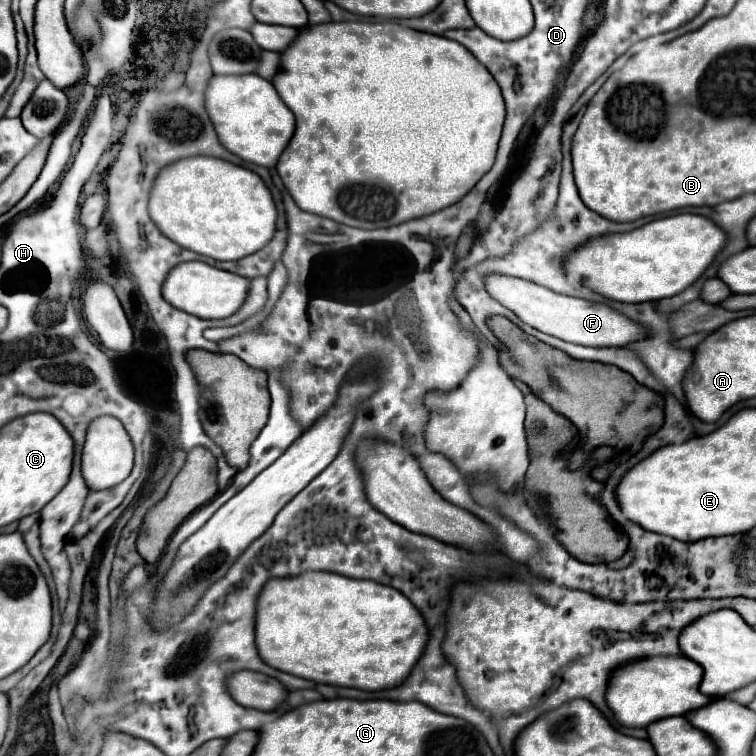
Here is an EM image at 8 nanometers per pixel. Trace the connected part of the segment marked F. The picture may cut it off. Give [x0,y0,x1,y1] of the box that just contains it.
[487,273,647,347]

